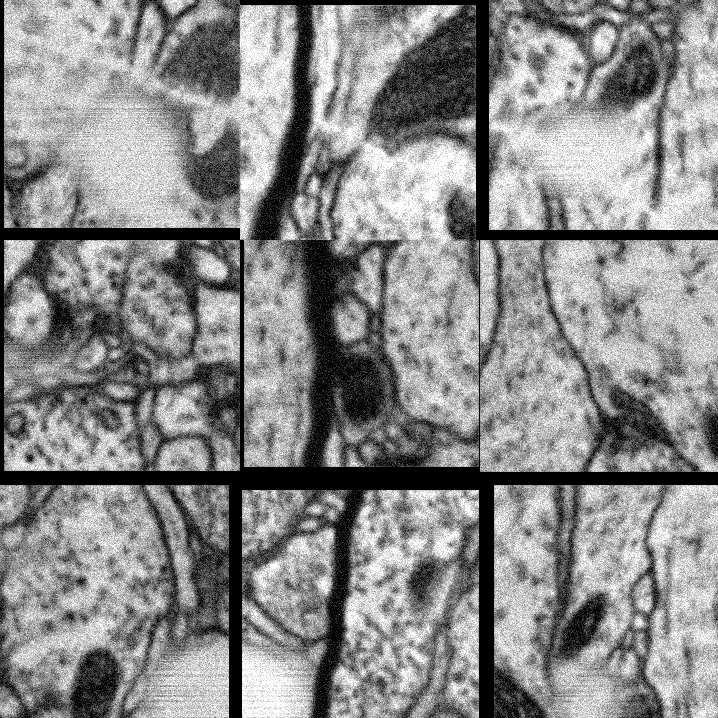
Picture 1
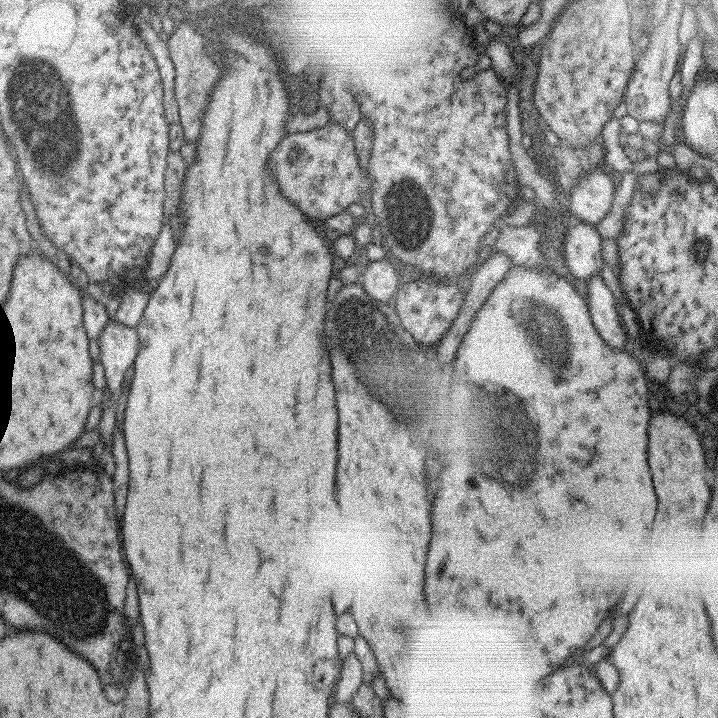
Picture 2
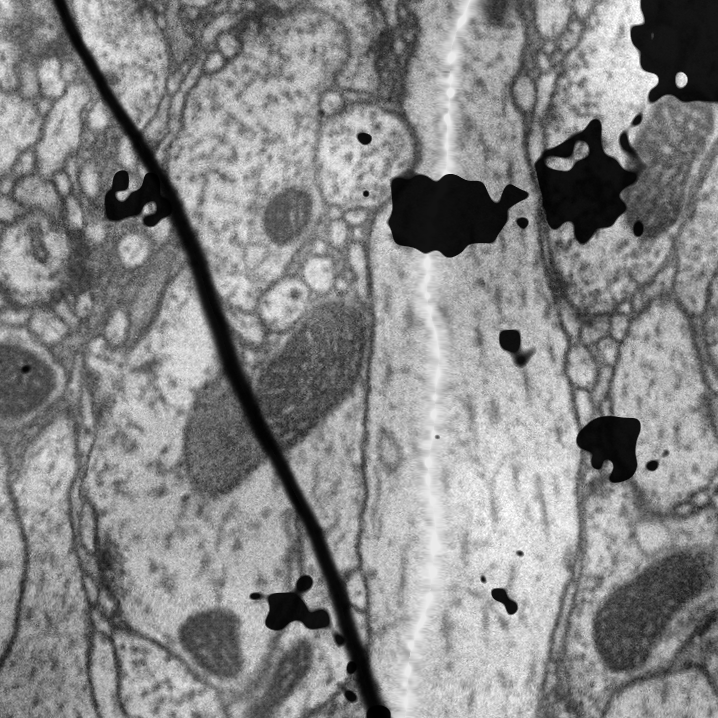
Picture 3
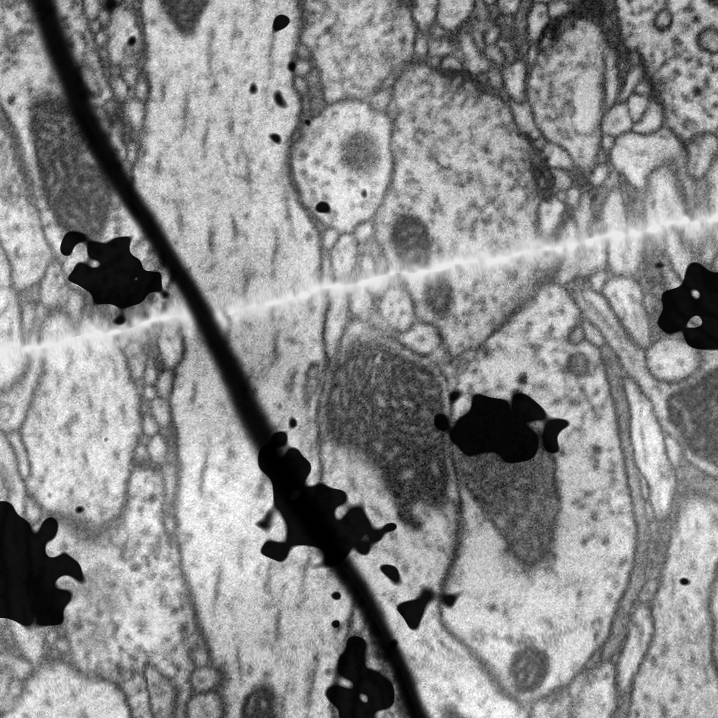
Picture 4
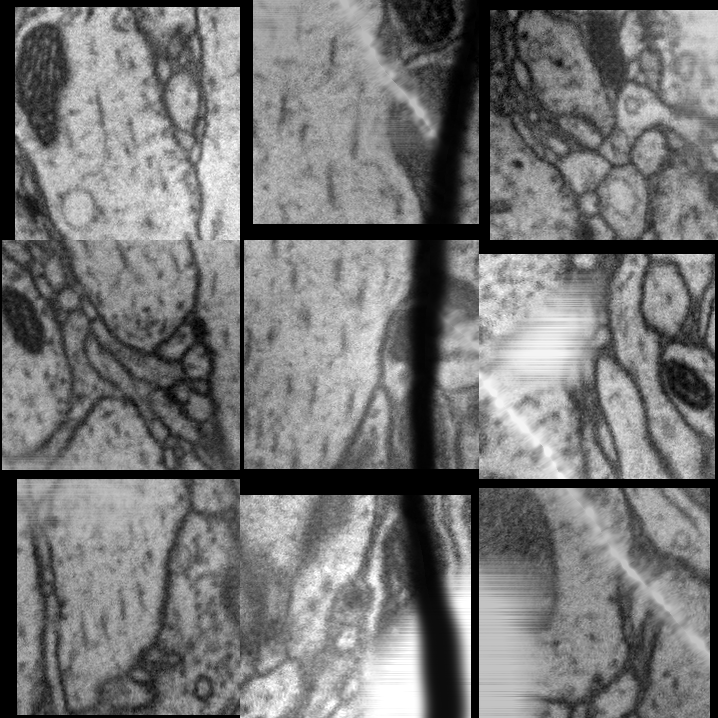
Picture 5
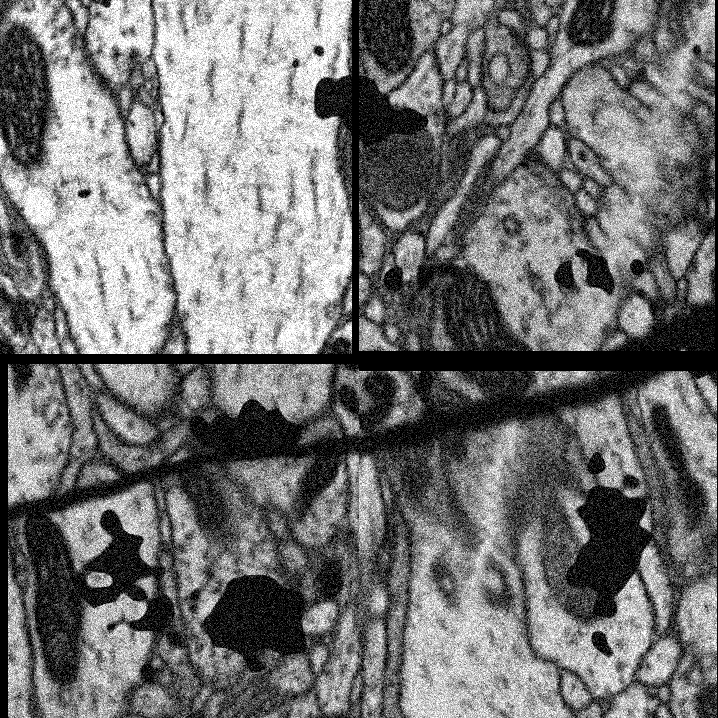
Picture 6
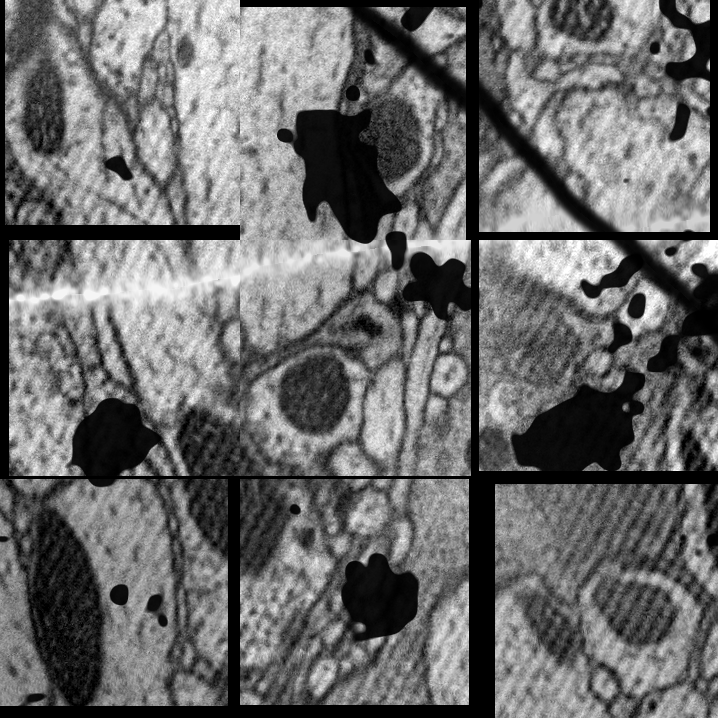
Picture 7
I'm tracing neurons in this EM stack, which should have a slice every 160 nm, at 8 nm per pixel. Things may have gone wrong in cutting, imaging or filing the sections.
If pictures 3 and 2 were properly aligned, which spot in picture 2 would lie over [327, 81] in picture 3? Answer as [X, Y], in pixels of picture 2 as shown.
[384, 89]

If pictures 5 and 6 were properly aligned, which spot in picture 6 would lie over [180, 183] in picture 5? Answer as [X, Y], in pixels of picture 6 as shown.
[136, 180]

